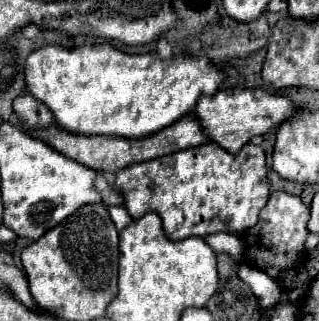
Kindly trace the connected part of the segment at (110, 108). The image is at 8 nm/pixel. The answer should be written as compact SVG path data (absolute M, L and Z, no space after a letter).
M106 44L80 46L72 50L66 50L62 46L44 46L28 56L24 76L26 92L52 110L54 120L62 130L80 136L118 136L130 140L148 138L180 120L196 108L202 94L212 96L224 80L224 74L208 58L178 56L162 60L158 54L128 56Z

